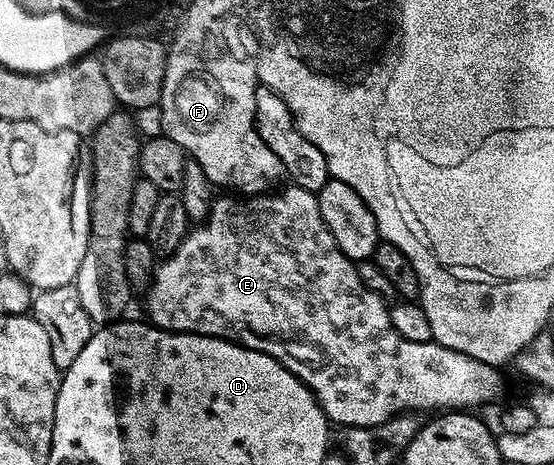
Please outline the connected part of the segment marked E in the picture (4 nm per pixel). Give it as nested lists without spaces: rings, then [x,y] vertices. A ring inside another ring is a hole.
[[[296,186],[282,187],[272,194],[249,194],[242,198],[237,194],[221,194],[213,201],[209,209],[209,217],[190,231],[179,247],[164,257],[165,260],[156,265],[155,271],[147,285],[149,291],[149,316],[156,327],[167,332],[192,332],[194,336],[215,336],[219,340],[231,340],[256,352],[275,358],[295,378],[302,380],[313,392],[317,405],[325,411],[334,425],[346,428],[376,429],[377,424],[385,424],[392,416],[400,412],[433,412],[438,410],[477,410],[480,404],[493,404],[505,392],[505,380],[501,377],[500,367],[479,362],[476,355],[468,356],[465,350],[456,352],[444,344],[427,340],[408,340],[395,330],[389,317],[386,301],[380,300],[363,282],[357,273],[357,264],[339,250],[331,230],[323,222],[323,214],[319,214],[319,202],[314,193]]]

